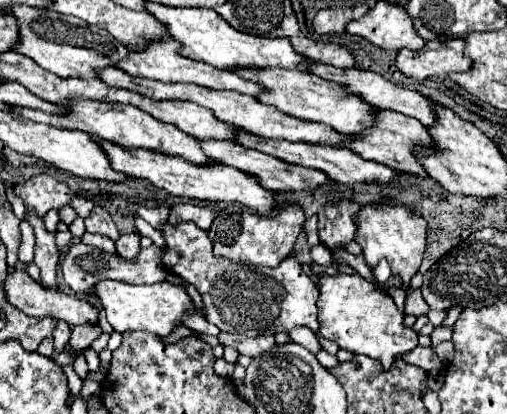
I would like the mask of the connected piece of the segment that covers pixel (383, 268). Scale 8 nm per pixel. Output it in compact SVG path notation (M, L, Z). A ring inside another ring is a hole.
M384 259L378 261L378 265L372 269L372 273L374 273L374 277L376 277L380 283L386 283L386 281L390 279L390 275L392 275L390 265L388 265L388 261L384 261Z

